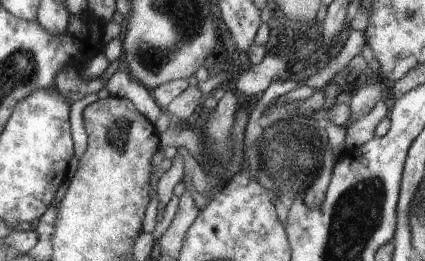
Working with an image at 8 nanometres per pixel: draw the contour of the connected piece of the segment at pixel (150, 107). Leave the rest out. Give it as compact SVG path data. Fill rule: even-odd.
M117 70L105 87L111 96L130 100L136 110L153 125L158 123L158 118L164 113L152 97L150 90L137 82L136 78L126 74L126 72Z

